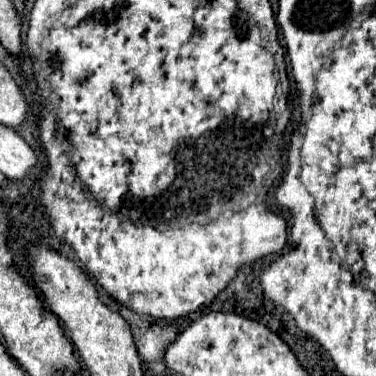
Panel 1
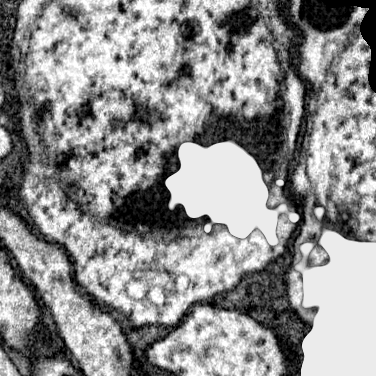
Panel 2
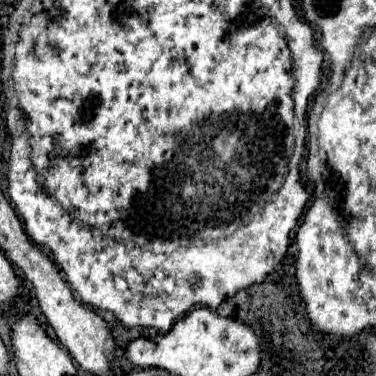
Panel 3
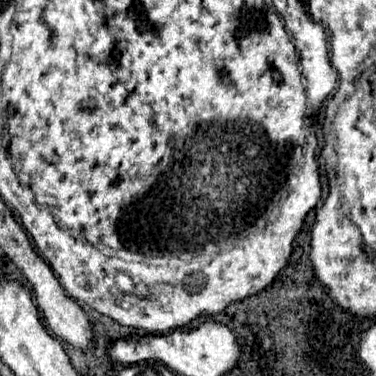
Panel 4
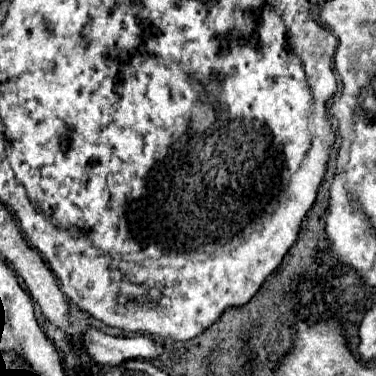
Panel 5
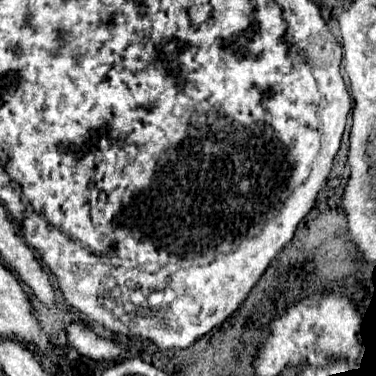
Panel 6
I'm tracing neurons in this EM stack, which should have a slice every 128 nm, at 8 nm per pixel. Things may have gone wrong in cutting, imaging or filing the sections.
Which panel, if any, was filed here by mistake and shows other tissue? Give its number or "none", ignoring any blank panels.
none

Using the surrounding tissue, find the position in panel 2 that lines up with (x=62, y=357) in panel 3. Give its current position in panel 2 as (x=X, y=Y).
(x=60, y=357)

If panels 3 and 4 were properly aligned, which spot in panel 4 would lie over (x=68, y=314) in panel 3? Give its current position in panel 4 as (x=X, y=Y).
(x=69, y=313)

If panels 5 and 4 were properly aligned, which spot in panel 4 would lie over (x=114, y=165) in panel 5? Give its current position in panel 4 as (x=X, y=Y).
(x=116, y=167)

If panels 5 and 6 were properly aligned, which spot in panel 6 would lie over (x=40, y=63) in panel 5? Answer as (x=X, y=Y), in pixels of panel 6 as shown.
(x=35, y=66)

